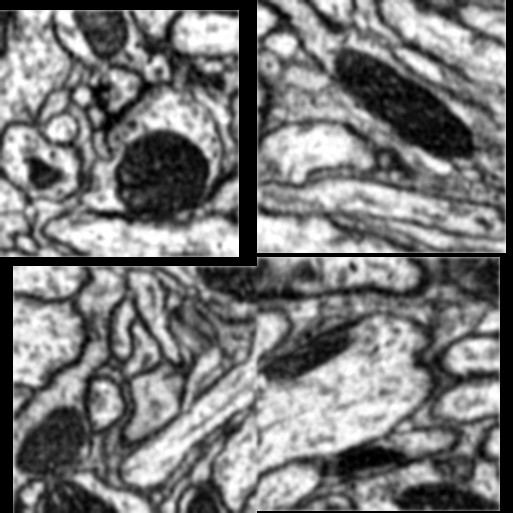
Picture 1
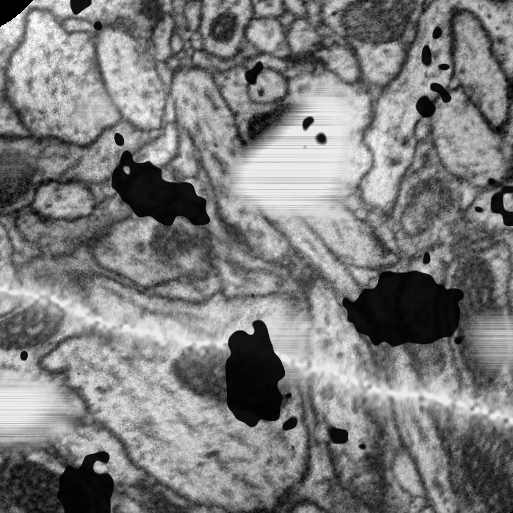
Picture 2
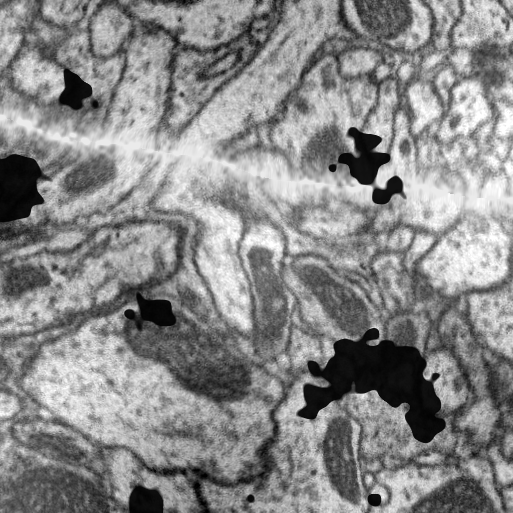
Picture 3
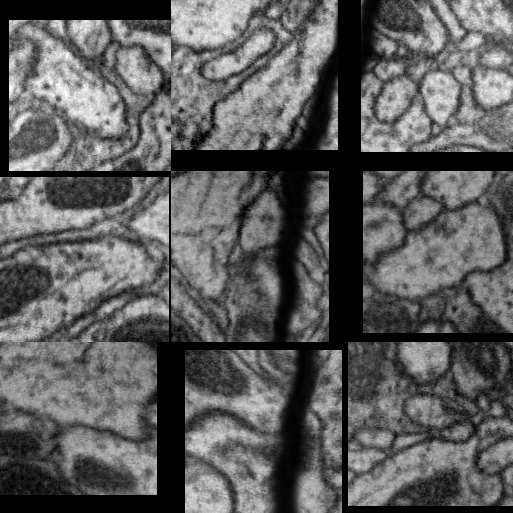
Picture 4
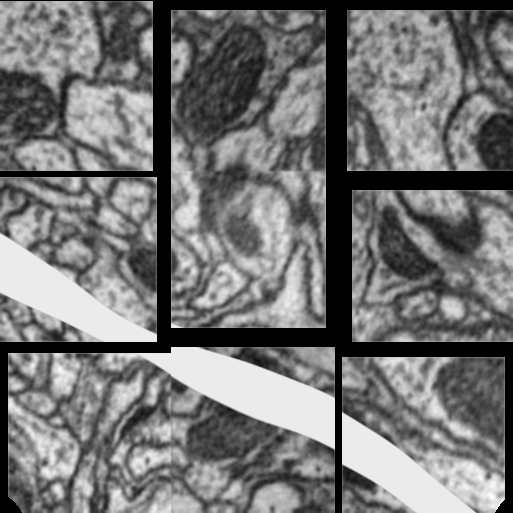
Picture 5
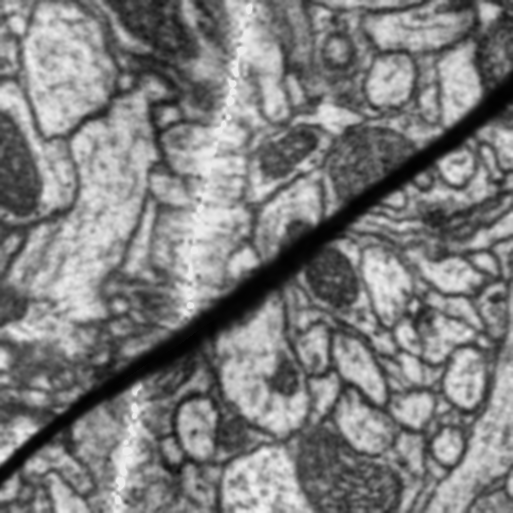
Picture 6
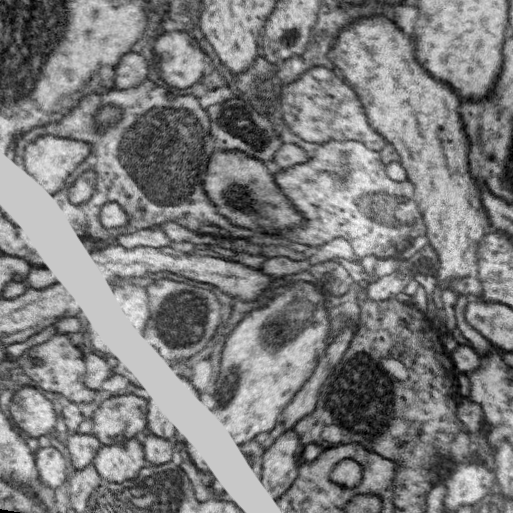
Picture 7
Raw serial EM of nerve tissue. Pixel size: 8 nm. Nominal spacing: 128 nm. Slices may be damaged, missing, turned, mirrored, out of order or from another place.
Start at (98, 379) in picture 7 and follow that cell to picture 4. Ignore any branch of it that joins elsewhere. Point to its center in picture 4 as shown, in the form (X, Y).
(387, 69)

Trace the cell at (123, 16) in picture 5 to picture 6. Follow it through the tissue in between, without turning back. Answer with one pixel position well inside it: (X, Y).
(233, 436)

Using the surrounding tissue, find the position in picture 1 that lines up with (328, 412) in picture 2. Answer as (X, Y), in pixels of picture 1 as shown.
(415, 288)

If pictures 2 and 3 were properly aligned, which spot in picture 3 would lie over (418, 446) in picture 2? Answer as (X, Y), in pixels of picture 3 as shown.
(2, 247)

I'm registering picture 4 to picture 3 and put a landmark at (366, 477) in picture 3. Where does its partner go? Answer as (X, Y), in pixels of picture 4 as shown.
(337, 475)

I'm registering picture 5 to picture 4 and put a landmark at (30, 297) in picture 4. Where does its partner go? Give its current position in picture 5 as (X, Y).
(454, 364)

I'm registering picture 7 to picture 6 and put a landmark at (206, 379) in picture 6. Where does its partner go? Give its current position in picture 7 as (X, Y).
(294, 411)

